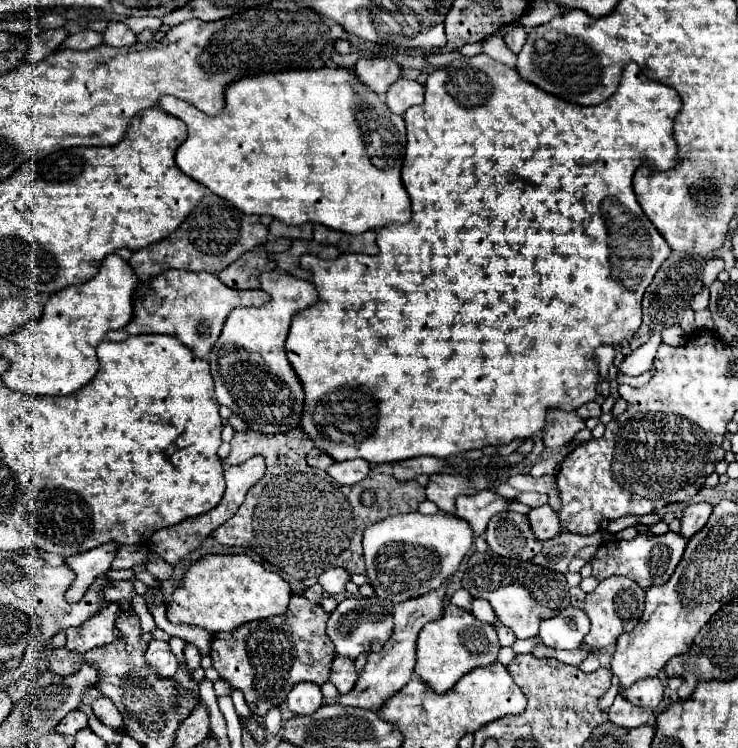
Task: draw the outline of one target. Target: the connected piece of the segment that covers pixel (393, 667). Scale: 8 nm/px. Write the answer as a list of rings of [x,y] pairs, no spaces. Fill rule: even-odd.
[[[448,577],[448,581],[436,591],[428,591],[422,597],[416,597],[416,599],[394,605],[394,633],[392,633],[390,641],[382,647],[380,653],[370,653],[368,663],[366,663],[364,671],[360,673],[360,677],[356,681],[356,687],[348,695],[340,695],[338,701],[336,701],[338,705],[376,711],[376,709],[380,709],[380,705],[388,697],[398,693],[412,679],[412,669],[414,669],[414,663],[416,663],[418,633],[428,621],[438,621],[444,615],[444,607],[446,607],[444,605],[444,595],[446,595],[446,589],[448,589],[450,581],[452,581],[452,577]]]

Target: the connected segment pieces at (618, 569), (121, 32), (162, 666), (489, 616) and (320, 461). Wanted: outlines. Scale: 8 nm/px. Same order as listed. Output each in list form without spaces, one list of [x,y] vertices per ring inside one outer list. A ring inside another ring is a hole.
[[[668,531],[664,535],[638,535],[632,541],[620,541],[620,539],[612,539],[612,541],[604,541],[594,559],[590,561],[592,565],[592,575],[602,581],[606,577],[612,575],[624,575],[630,577],[632,581],[636,581],[638,585],[642,585],[644,589],[652,587],[652,585],[662,585],[670,579],[670,575],[674,573],[684,549],[686,549],[686,539],[684,537],[676,537],[676,533]]]
[[[120,21],[108,23],[108,29],[104,31],[104,45],[130,47],[136,41],[138,41],[138,35],[132,29],[128,29],[124,23],[120,23]]]
[[[150,641],[146,649],[146,663],[154,667],[162,677],[174,677],[178,671],[178,661],[166,641]]]
[[[474,599],[470,613],[472,613],[478,621],[488,623],[488,625],[496,625],[496,621],[498,621],[492,605],[488,605],[488,601],[484,601],[484,599]]]
[[[312,449],[306,457],[308,465],[314,465],[316,469],[328,469],[332,465],[332,457],[328,457],[326,453],[322,453],[320,449]]]

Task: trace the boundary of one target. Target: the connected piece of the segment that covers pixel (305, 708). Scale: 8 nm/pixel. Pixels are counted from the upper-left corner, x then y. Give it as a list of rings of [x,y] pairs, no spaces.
[[[298,683],[292,693],[288,693],[288,709],[296,715],[310,715],[322,707],[322,691],[312,683]]]

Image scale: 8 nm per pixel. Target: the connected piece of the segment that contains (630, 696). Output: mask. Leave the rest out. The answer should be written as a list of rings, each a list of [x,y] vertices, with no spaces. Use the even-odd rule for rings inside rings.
[[[650,677],[648,679],[640,679],[632,687],[620,691],[620,695],[626,701],[630,701],[632,705],[650,707],[650,709],[658,707],[658,703],[662,701],[662,693],[664,693],[664,687],[662,687],[658,677],[654,677],[654,679],[650,679]]]

